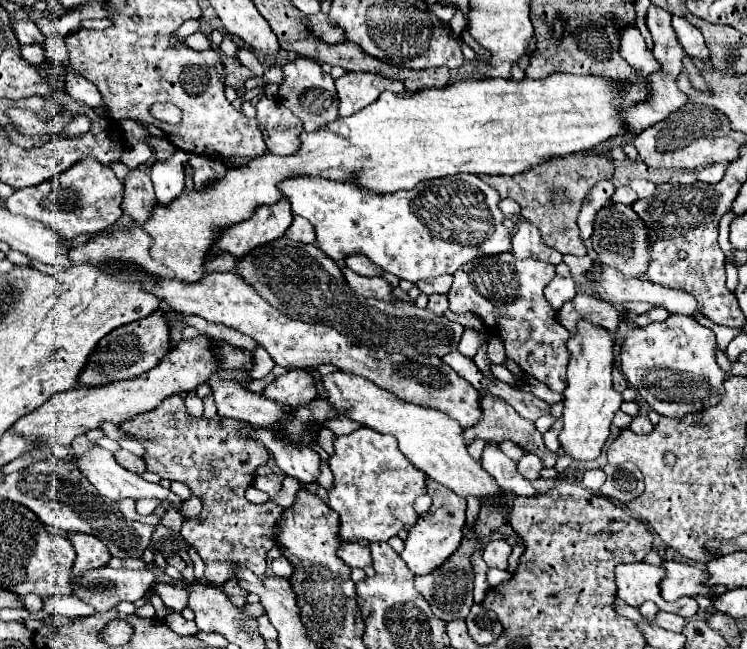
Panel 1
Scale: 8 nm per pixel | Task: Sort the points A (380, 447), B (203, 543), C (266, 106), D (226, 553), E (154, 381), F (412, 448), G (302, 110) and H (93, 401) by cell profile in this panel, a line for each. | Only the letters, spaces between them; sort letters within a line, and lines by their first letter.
A
B D
C
E H
F
G

